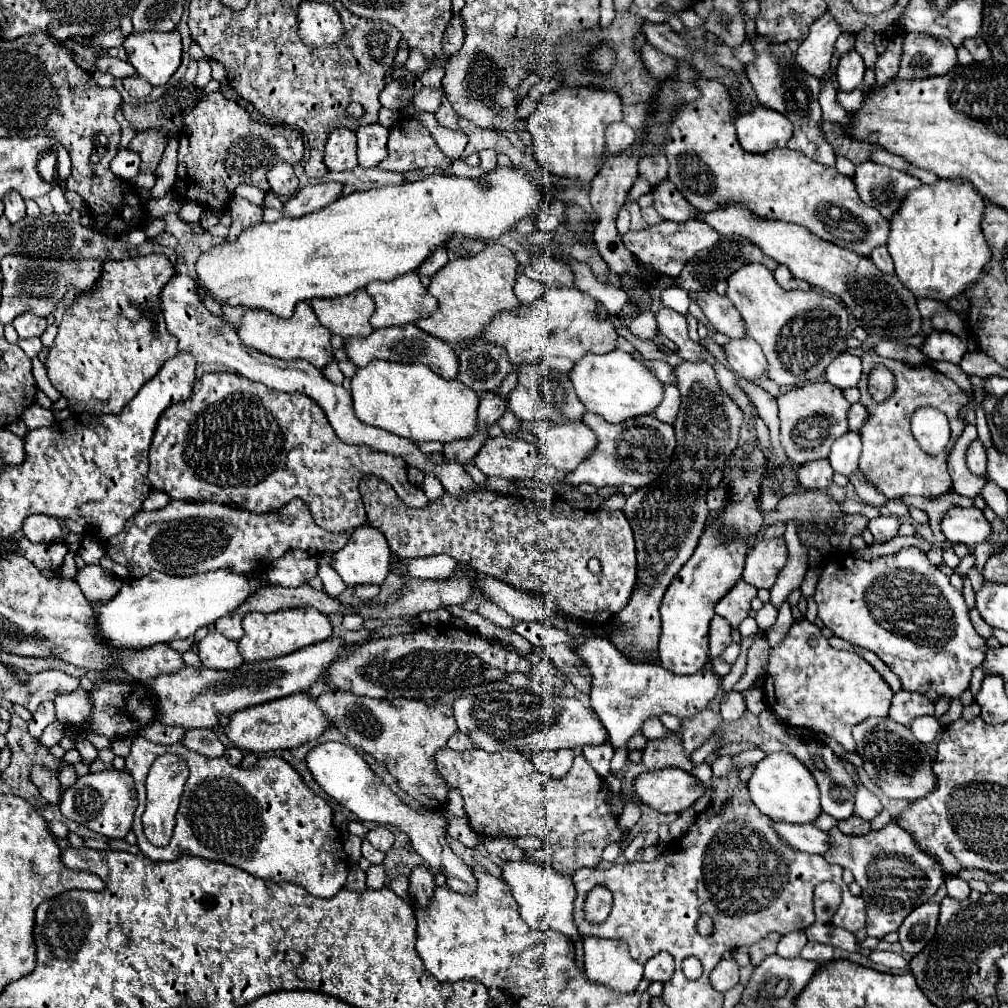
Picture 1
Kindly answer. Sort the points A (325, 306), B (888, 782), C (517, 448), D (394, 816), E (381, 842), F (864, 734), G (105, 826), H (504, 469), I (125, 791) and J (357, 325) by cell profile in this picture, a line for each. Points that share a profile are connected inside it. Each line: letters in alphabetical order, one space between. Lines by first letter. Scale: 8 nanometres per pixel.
A J
B F
C H
D
E
G I

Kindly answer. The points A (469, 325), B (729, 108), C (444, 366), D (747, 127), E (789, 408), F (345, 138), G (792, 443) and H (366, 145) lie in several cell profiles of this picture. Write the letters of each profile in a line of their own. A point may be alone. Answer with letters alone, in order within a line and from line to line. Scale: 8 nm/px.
A
B
C
D
E G
F
H

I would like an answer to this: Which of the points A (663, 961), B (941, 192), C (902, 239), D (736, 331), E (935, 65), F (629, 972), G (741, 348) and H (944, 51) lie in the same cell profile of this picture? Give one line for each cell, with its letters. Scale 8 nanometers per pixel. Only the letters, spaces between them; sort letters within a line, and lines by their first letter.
A
B C
D
E H
F
G

